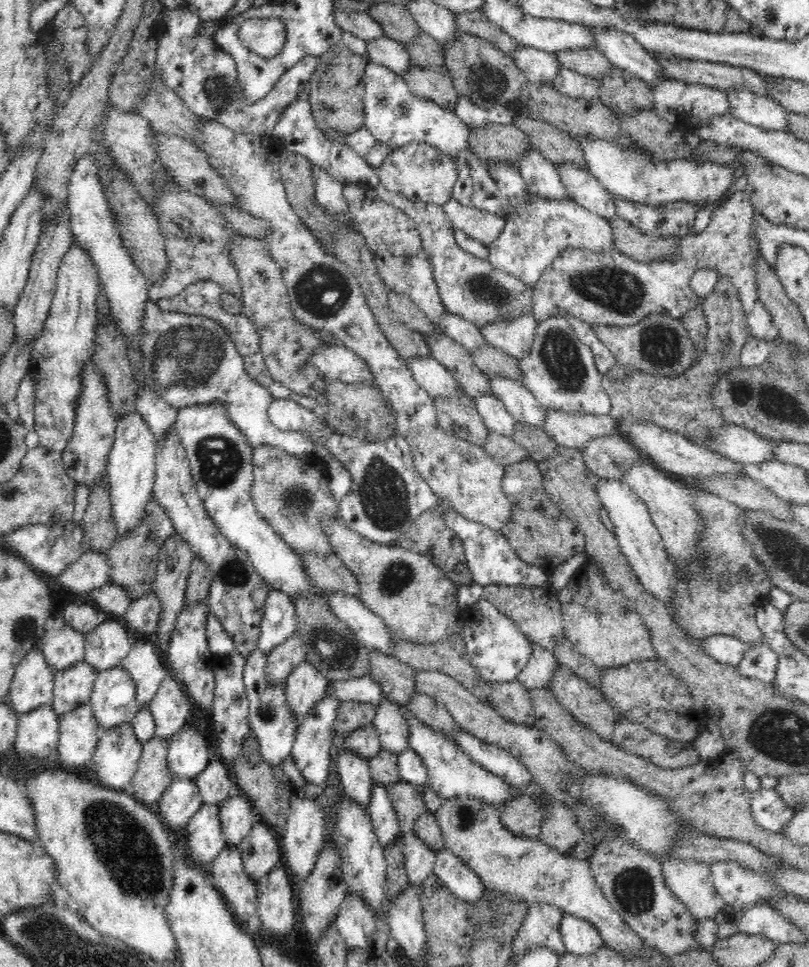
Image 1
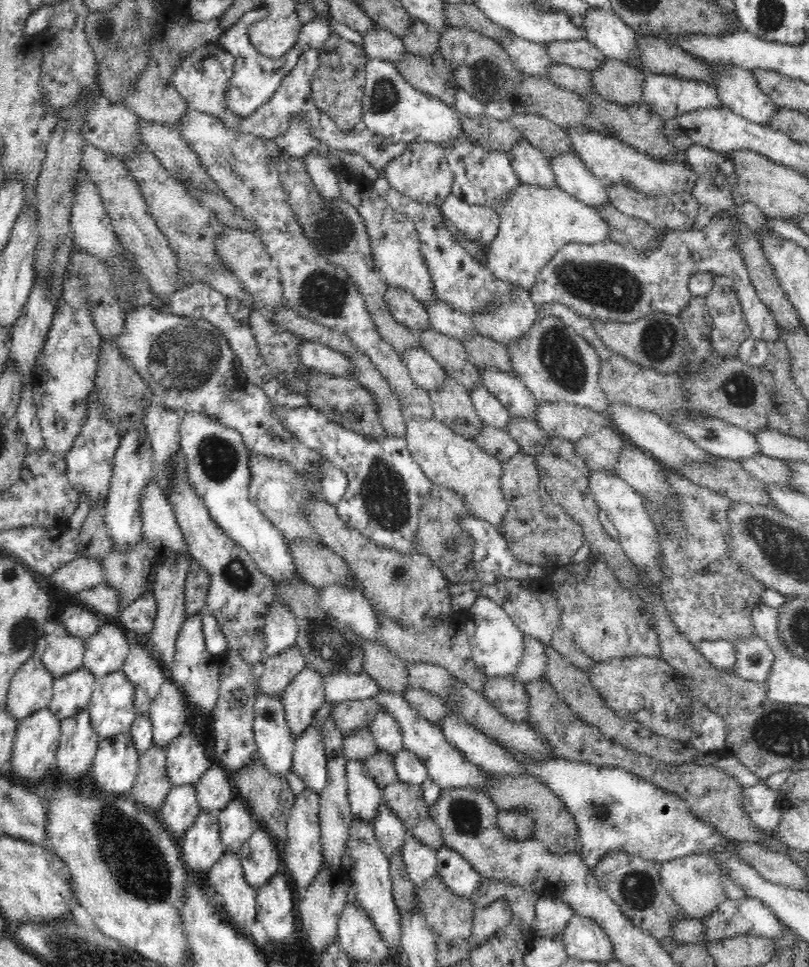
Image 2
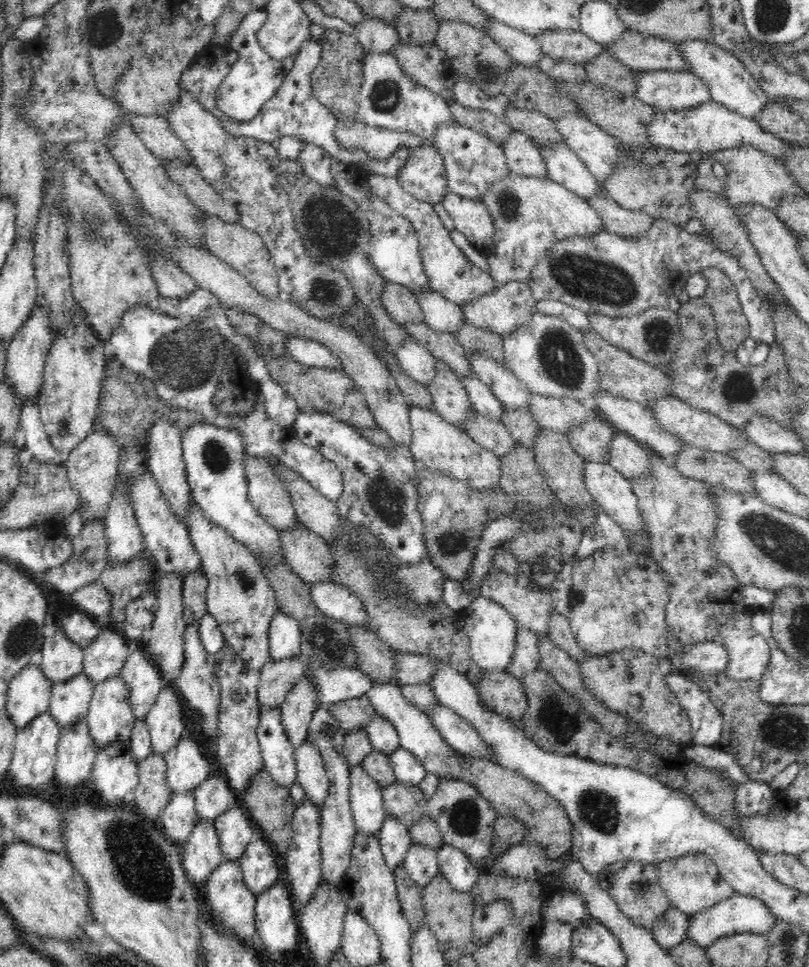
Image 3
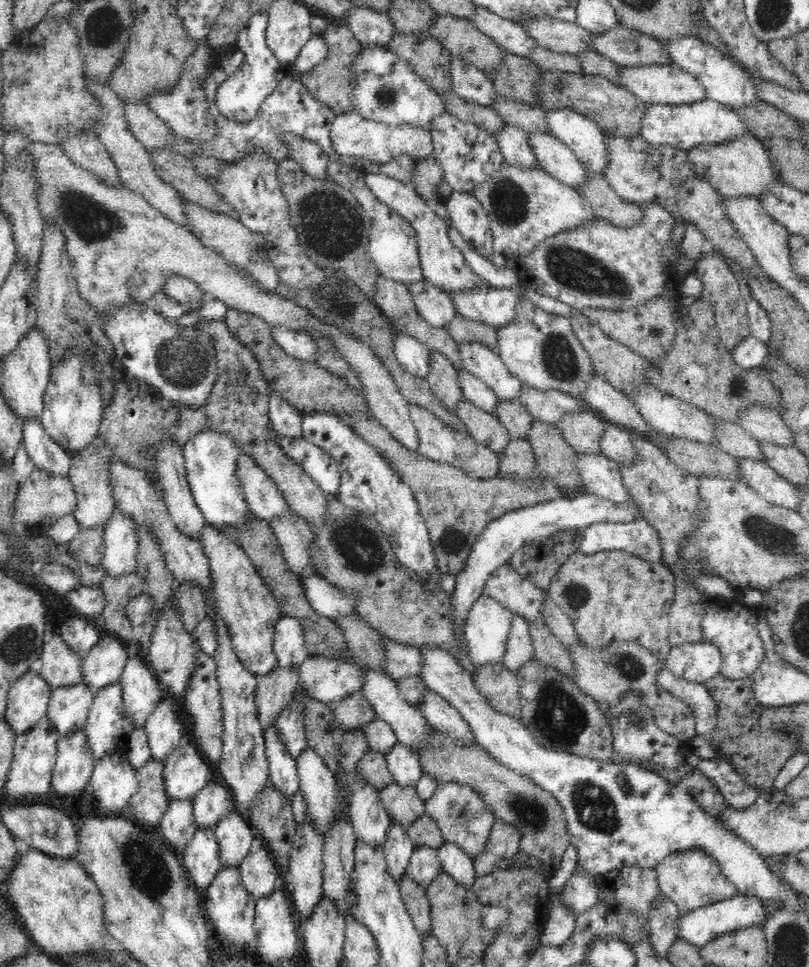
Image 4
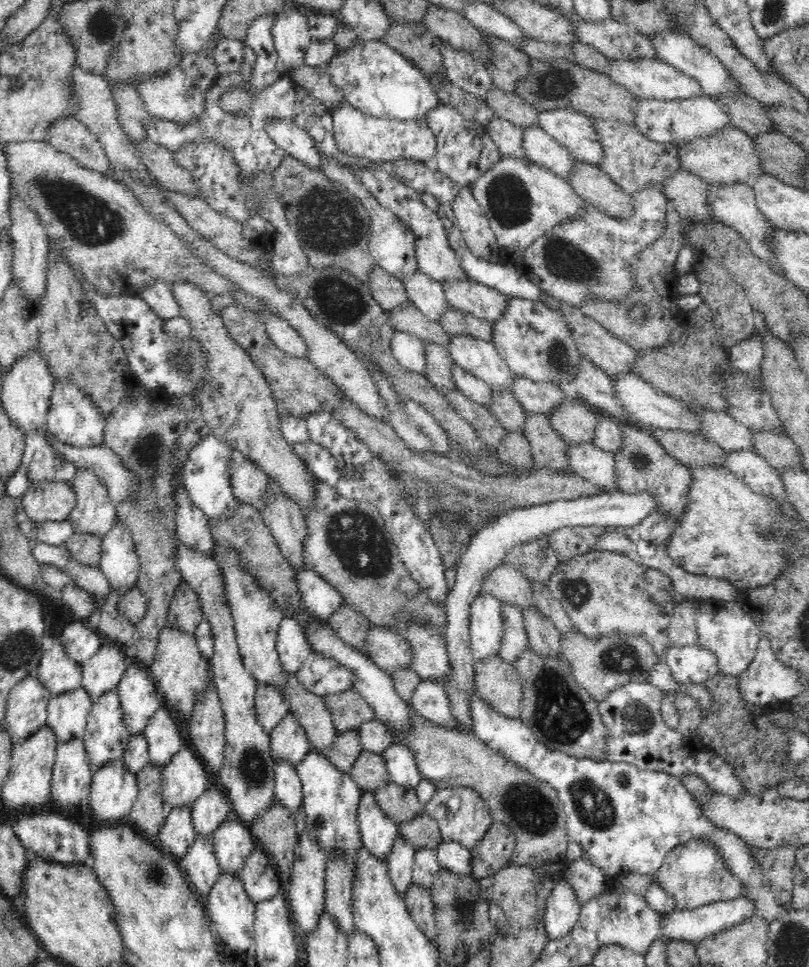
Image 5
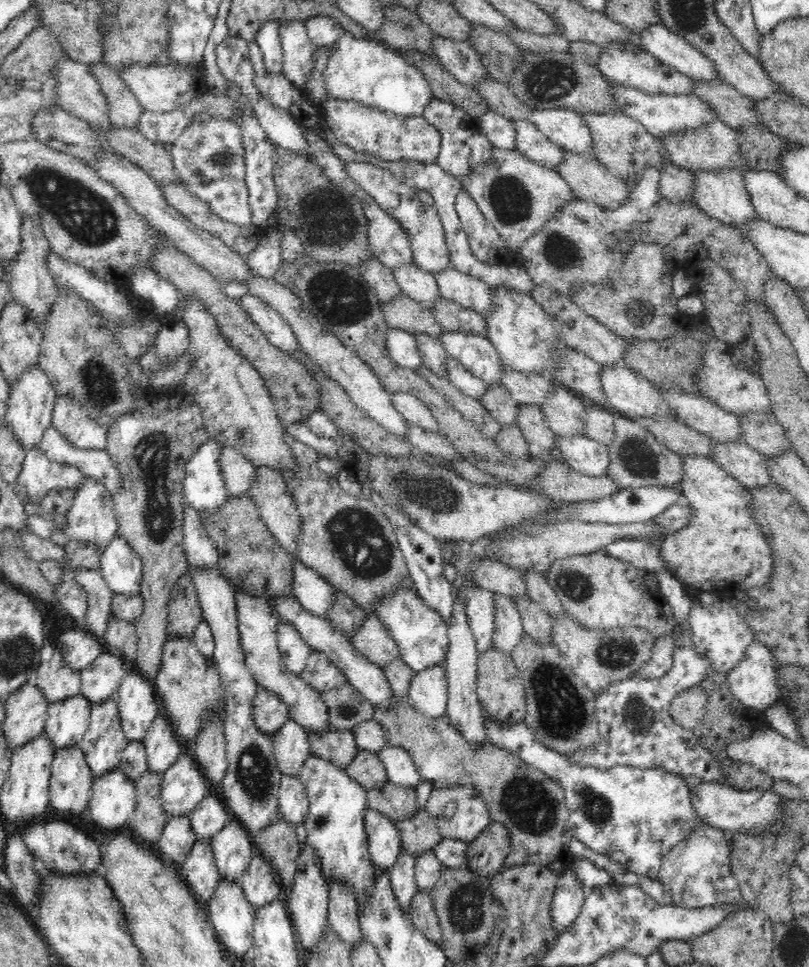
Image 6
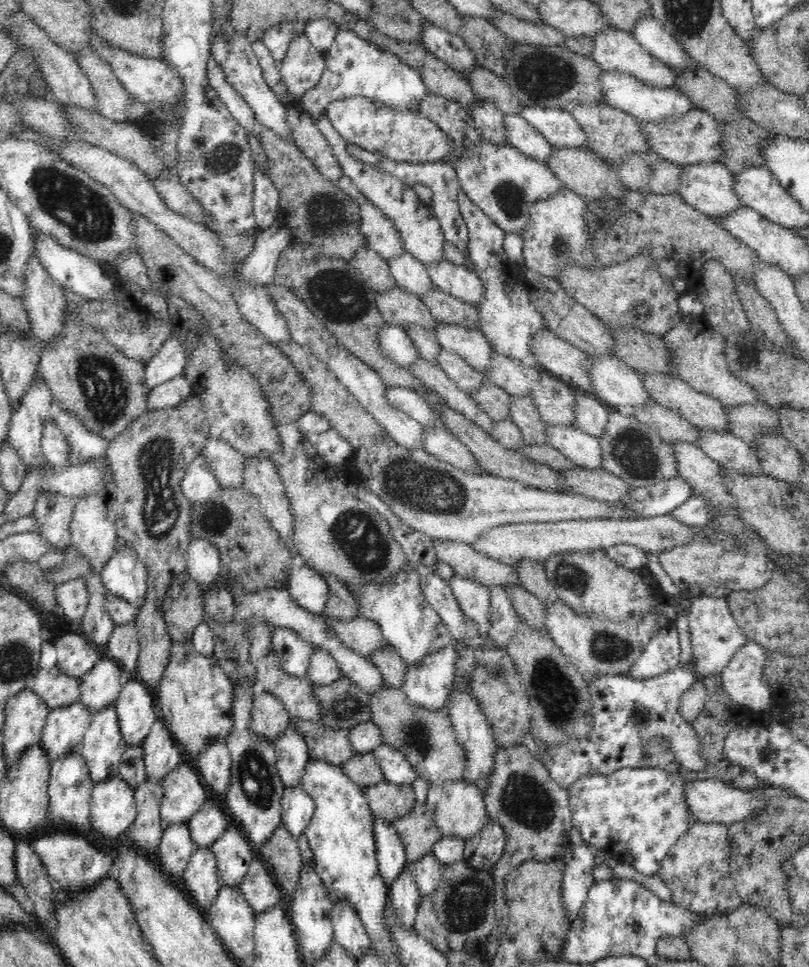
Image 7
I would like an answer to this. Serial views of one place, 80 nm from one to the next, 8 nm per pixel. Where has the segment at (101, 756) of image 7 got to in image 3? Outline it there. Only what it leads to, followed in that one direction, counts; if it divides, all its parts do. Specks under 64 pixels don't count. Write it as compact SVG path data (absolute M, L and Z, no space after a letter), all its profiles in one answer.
M120 675L108 678L95 687L85 719L90 738L94 739L98 750L110 742L124 742L131 738L136 717L128 698L130 687Z

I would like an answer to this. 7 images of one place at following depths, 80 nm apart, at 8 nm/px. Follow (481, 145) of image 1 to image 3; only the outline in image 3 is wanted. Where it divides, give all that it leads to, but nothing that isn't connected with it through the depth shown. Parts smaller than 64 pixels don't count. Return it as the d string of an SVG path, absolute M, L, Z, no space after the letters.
M455 100L447 101L452 118L458 125L470 127L484 135L494 145L502 147L513 134L514 129L505 121L504 116L492 114L487 110L472 110L458 104Z

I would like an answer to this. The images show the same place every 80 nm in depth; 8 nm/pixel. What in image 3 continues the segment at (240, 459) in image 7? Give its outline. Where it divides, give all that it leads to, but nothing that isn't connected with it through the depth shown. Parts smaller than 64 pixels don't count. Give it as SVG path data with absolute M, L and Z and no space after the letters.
M244 456L248 498L254 508L277 531L292 530L302 525L292 504L292 497L280 479L280 473L274 471L272 463L264 457Z

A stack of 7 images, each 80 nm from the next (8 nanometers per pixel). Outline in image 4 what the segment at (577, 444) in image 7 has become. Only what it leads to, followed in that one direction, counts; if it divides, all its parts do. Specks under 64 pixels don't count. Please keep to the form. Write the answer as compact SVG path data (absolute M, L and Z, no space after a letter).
M602 452L600 454L578 454L576 467L587 493L597 494L615 504L632 502L633 498L622 481L619 465Z

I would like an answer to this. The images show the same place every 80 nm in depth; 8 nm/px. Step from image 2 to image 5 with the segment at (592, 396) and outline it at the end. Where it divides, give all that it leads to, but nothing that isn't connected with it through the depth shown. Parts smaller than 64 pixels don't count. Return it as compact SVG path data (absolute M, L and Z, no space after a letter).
M511 297L502 318L492 324L492 340L513 374L534 382L575 382L580 362L586 359L560 311L524 298Z

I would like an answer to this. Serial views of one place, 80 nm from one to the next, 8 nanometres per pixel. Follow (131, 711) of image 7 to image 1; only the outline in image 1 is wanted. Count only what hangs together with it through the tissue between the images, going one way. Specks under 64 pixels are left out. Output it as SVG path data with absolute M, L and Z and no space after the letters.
M147 637L136 640L134 648L122 659L120 666L134 680L136 700L141 707L150 704L169 672L164 657Z

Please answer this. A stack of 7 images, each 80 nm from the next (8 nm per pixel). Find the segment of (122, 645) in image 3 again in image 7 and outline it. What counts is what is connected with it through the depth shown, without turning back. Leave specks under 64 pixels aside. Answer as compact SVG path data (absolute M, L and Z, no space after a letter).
M102 656L93 667L80 678L79 698L91 714L114 704L127 679L121 666L114 659Z

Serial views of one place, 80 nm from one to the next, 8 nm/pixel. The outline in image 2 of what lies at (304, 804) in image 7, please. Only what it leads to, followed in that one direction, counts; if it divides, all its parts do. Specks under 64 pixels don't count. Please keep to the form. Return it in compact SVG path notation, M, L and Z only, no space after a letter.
M260 688L255 690L254 734L259 757L262 758L268 770L280 777L285 777L293 766L294 736L286 721L282 699L278 695L268 695L260 691Z

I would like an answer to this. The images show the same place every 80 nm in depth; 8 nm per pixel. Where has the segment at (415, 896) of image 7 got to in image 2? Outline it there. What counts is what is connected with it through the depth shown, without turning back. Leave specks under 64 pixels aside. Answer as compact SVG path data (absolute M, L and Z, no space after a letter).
M382 798L378 816L373 822L375 837L382 851L390 858L395 852L403 848L403 840L407 829L402 821L386 807L386 801Z

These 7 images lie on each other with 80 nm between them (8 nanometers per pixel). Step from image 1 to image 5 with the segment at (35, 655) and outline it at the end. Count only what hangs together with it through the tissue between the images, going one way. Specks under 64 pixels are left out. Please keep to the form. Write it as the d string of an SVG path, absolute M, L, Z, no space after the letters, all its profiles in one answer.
M26 676L9 693L4 723L13 743L25 740L47 724L47 706L50 692L34 676Z

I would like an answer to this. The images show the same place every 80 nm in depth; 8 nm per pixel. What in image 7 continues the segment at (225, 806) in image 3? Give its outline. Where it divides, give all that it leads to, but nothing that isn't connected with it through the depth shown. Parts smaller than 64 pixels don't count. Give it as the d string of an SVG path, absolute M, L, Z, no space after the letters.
M207 798L188 822L188 828L196 847L211 847L227 829L226 816L218 802Z

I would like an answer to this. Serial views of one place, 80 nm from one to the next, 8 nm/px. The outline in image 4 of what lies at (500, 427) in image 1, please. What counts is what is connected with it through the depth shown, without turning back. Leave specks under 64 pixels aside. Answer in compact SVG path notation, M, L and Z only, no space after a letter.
M463 368L458 370L458 384L462 389L463 396L472 401L474 406L484 413L496 414L498 398L483 380Z

